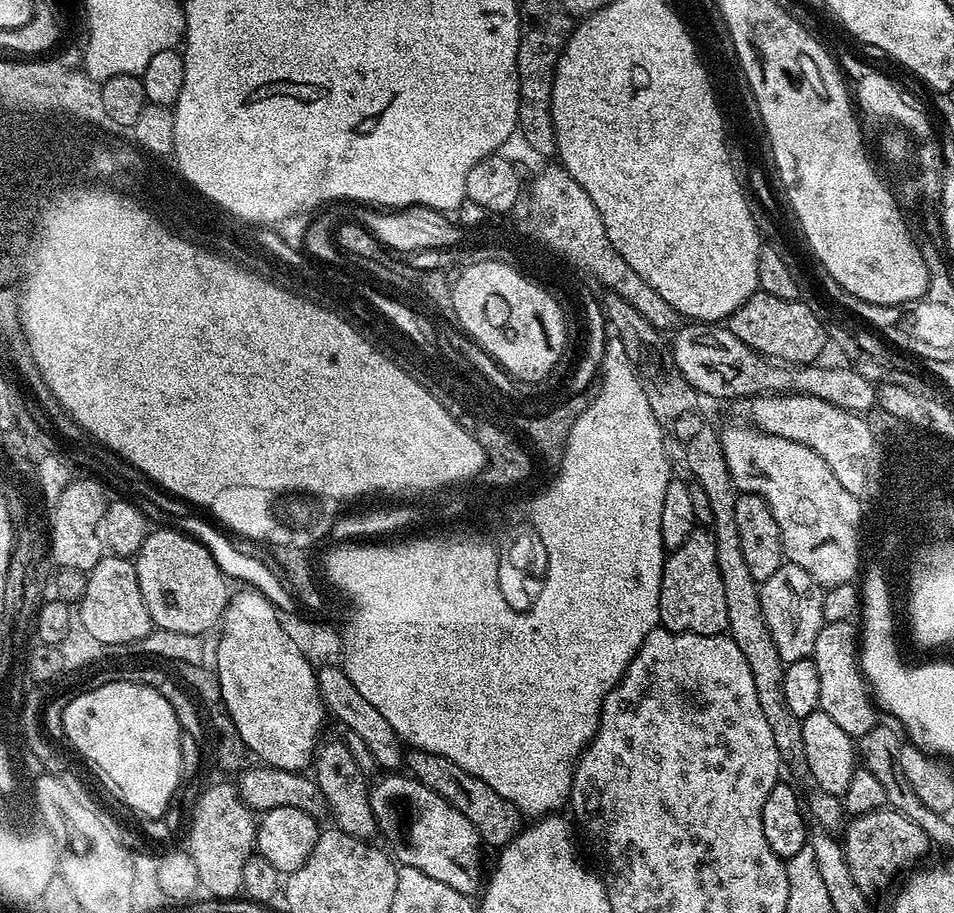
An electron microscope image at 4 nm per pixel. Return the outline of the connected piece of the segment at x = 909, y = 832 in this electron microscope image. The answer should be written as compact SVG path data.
M891 806L851 817L847 822L848 829L842 835L844 854L854 882L864 894L882 891L907 866L908 860L920 860L930 849L929 838L922 826L910 822L906 814Z

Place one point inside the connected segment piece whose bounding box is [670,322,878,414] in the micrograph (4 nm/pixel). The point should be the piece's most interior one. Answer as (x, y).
(714, 363)

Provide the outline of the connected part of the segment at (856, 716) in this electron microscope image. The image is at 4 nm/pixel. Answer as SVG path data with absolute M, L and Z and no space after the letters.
M853 621L826 622L818 630L814 650L810 657L814 666L818 666L820 688L819 711L830 714L830 718L846 734L859 738L870 734L878 722L878 705L872 699L868 684L860 669L860 649L858 647L858 628Z

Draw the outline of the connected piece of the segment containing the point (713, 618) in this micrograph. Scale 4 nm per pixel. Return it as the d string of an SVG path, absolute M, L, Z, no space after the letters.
M694 531L682 546L667 553L660 579L660 624L672 632L686 634L718 636L729 631L726 593L711 531Z

